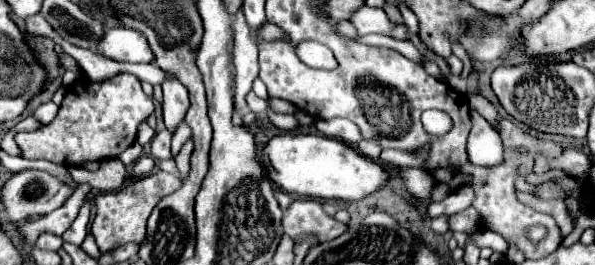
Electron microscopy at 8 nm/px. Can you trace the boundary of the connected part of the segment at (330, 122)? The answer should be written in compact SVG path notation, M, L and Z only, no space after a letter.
M318 119L316 121L316 129L326 135L326 137L336 137L336 139L344 139L344 143L356 145L362 141L362 133L358 129L356 123L352 123L350 119Z

